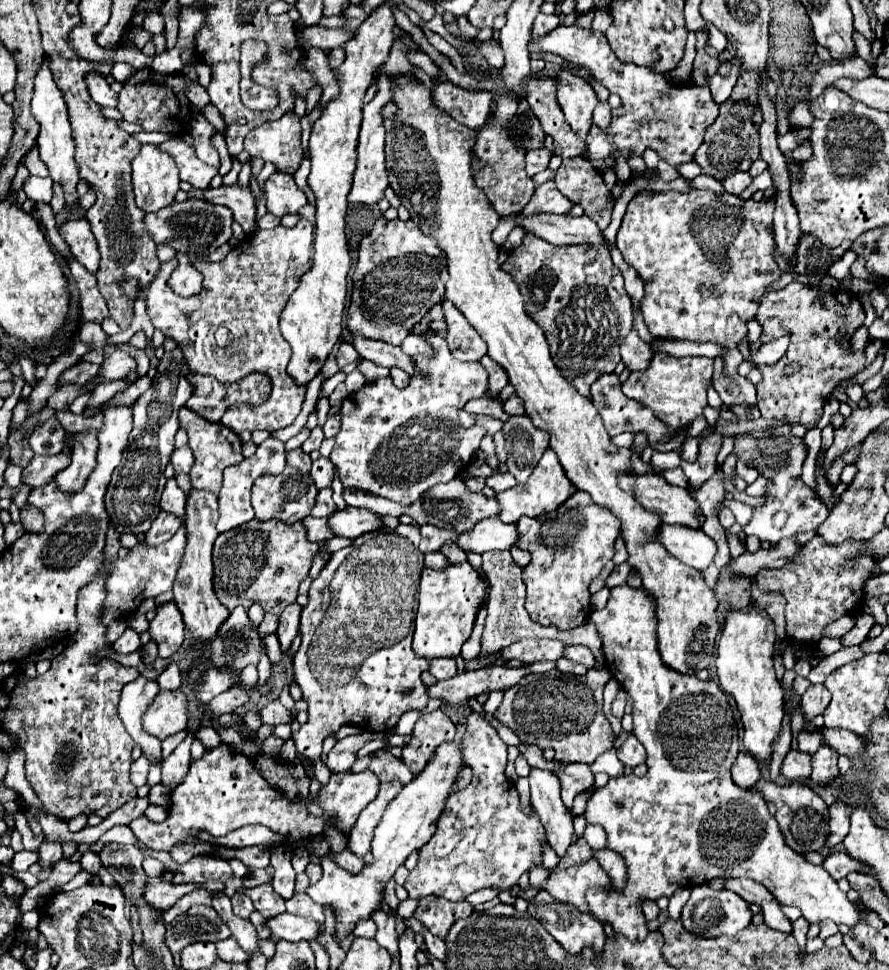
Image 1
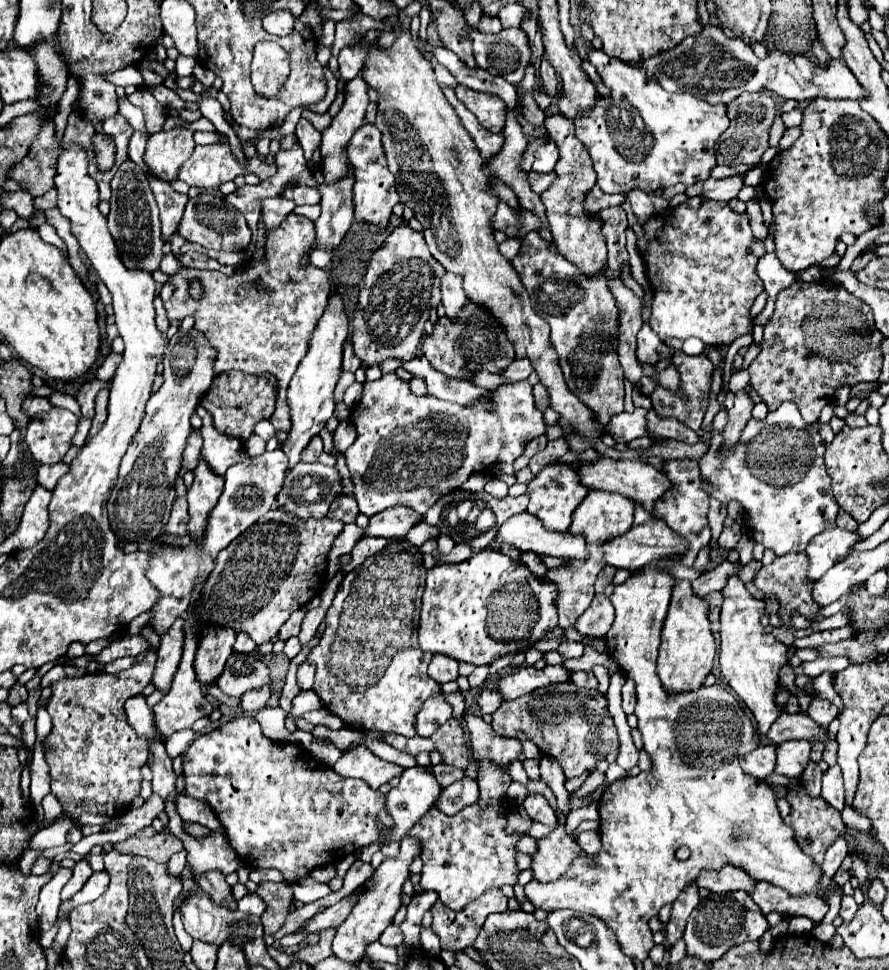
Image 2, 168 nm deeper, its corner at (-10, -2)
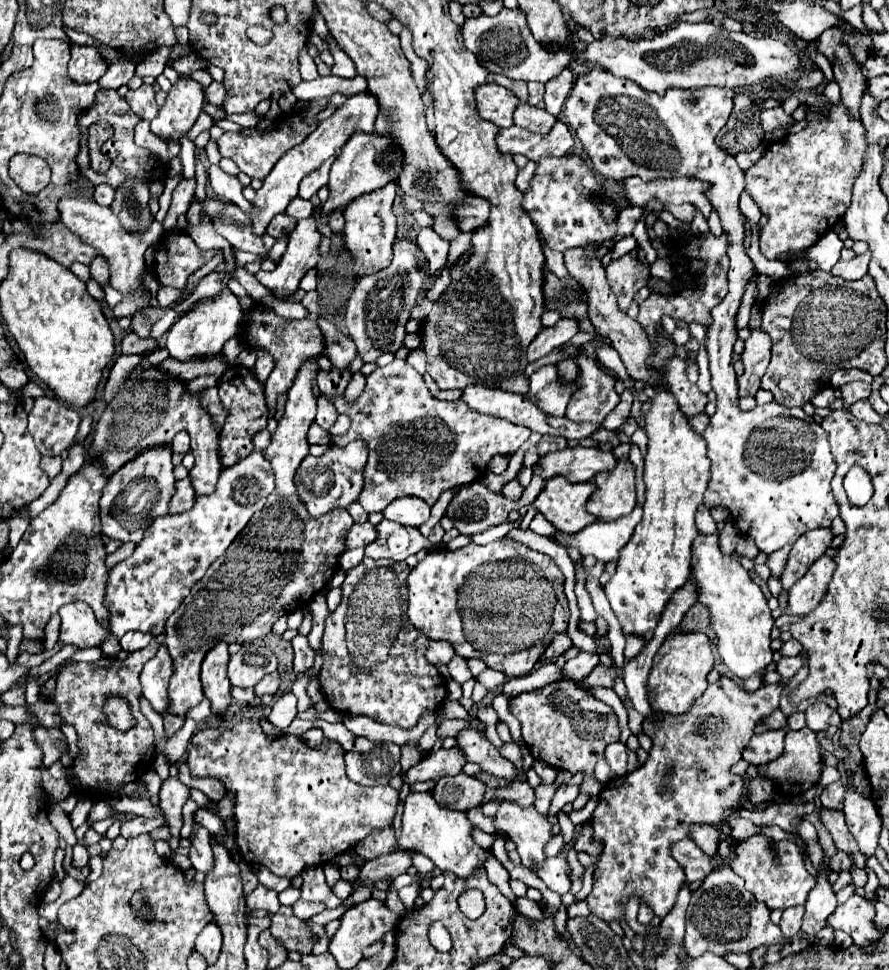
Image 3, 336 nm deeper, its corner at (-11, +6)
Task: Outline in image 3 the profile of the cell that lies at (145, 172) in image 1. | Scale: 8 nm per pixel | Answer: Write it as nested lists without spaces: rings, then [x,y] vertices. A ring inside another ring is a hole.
[[[179,78],[167,92],[167,100],[159,108],[159,116],[151,122],[151,130],[161,138],[179,140],[183,132],[193,128],[203,102],[203,86],[193,78]]]

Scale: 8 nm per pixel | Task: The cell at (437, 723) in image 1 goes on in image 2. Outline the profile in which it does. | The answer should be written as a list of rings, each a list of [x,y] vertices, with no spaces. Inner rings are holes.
[[[450,718],[430,738],[434,742],[434,748],[442,754],[444,764],[450,764],[450,766],[456,766],[456,768],[466,768],[468,752],[466,752],[464,732],[462,732],[458,720]]]

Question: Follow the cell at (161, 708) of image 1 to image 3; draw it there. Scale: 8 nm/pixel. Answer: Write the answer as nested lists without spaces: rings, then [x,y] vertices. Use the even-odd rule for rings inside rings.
[[[317,358],[303,364],[295,384],[289,388],[287,404],[271,436],[271,444],[263,452],[275,472],[275,490],[267,496],[265,508],[253,516],[229,552],[217,560],[217,570],[213,564],[213,570],[191,588],[179,610],[165,624],[167,650],[173,658],[173,676],[169,682],[171,714],[185,716],[189,708],[201,702],[199,670],[205,654],[215,644],[221,640],[243,644],[267,636],[281,616],[295,612],[305,602],[309,604],[329,584],[339,568],[341,554],[347,550],[345,540],[353,526],[349,512],[334,508],[319,518],[311,517],[295,488],[295,472],[309,450],[307,430],[317,414],[317,398],[313,394],[317,372]]]

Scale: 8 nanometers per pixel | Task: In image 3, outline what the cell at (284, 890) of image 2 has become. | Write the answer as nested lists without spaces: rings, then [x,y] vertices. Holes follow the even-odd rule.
[[[281,908],[273,918],[271,918],[271,934],[285,944],[289,952],[299,952],[299,954],[309,954],[313,950],[313,932],[307,926],[307,922],[299,920],[293,916],[289,908]]]

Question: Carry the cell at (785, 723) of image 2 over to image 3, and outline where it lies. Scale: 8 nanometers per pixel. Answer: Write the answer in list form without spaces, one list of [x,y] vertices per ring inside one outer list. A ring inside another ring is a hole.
[[[775,710],[773,714],[765,716],[757,726],[755,726],[755,732],[767,732],[767,730],[779,730],[779,728],[785,728],[787,726],[787,718],[781,714],[781,710]]]

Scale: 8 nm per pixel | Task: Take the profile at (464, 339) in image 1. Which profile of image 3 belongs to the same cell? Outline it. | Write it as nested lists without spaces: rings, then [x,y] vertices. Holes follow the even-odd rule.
[[[421,228],[419,230],[419,236],[417,236],[417,246],[427,256],[431,274],[435,274],[437,270],[443,268],[443,264],[447,260],[447,240],[443,240],[431,228]]]

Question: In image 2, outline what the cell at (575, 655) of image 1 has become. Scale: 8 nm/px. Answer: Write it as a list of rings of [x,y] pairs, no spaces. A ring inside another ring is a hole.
[[[564,642],[558,646],[558,652],[564,658],[580,658],[584,654],[584,646],[580,642]]]

